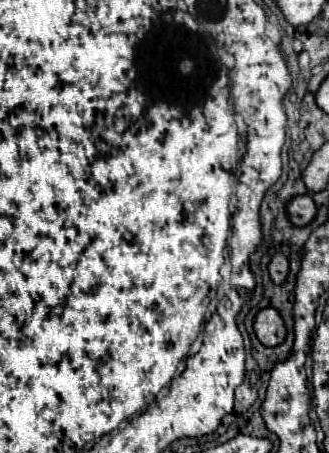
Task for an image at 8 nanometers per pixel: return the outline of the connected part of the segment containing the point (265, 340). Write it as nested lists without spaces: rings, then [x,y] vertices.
[[[272,307],[262,309],[254,319],[254,333],[266,347],[276,347],[286,339],[286,327],[280,313]]]

